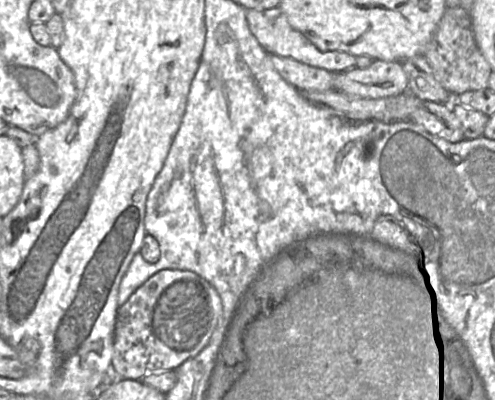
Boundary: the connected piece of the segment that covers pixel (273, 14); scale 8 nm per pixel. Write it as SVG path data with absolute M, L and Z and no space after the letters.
M279 7L269 10L246 10L246 19L254 37L262 48L271 55L292 58L333 73L349 70L356 65L356 56L354 55L342 51L322 51L318 49L301 32L290 25Z

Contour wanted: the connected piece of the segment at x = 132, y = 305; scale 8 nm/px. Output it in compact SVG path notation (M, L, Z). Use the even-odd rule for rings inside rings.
M188 270L158 271L118 308L111 374L141 380L148 373L175 370L208 344L222 312L218 292L201 276Z

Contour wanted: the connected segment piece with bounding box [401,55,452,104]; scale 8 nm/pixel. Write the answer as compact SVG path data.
M414 55L401 61L407 75L408 90L422 100L450 104L452 94L436 79L424 55Z

